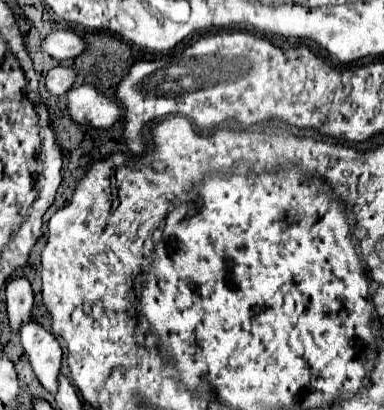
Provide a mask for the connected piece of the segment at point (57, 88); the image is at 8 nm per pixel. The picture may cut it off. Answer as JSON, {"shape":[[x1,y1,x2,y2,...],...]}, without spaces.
{"shape":[[57,66,57,68,53,68,53,70,47,74,45,82,47,82,49,92,53,92,53,94,59,96,59,94,65,94,65,92,73,86,75,76,77,76,77,72,75,72,73,68]]}

